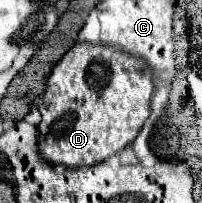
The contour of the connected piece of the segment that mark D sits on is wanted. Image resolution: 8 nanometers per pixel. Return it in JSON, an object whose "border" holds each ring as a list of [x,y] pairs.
{"border":[[[82,42],[72,46],[62,60],[52,68],[52,74],[48,78],[48,86],[44,92],[44,104],[40,108],[42,122],[38,126],[38,148],[42,156],[54,164],[54,166],[66,166],[66,168],[80,168],[80,166],[92,166],[102,160],[106,160],[112,154],[118,154],[128,144],[134,142],[138,132],[142,130],[144,122],[150,116],[150,96],[152,96],[154,84],[152,74],[144,60],[138,60],[138,56],[130,56],[118,48],[110,46],[98,46],[90,42]]]}

